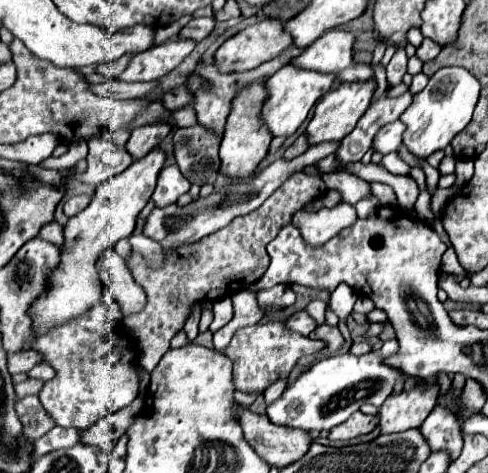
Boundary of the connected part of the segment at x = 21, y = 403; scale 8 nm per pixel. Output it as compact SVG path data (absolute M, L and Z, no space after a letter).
M26 396L26 398L16 400L16 412L24 426L24 434L30 442L34 442L36 438L44 436L46 432L50 432L54 428L52 420L48 420L48 416L44 416L44 408L40 408L38 396Z

